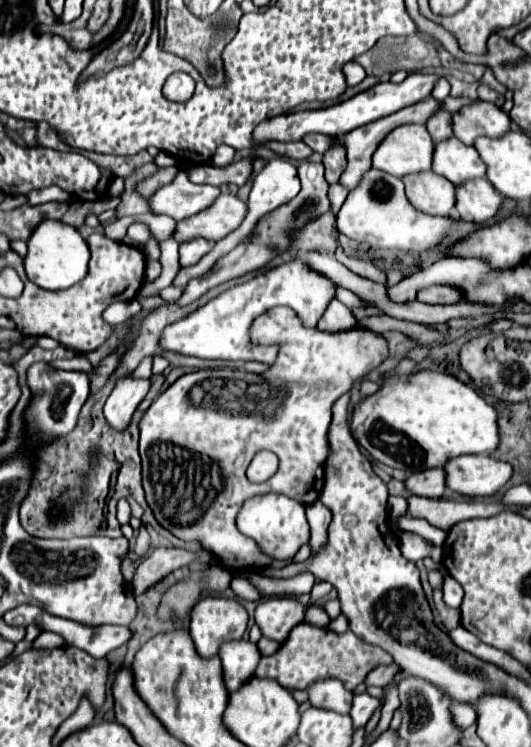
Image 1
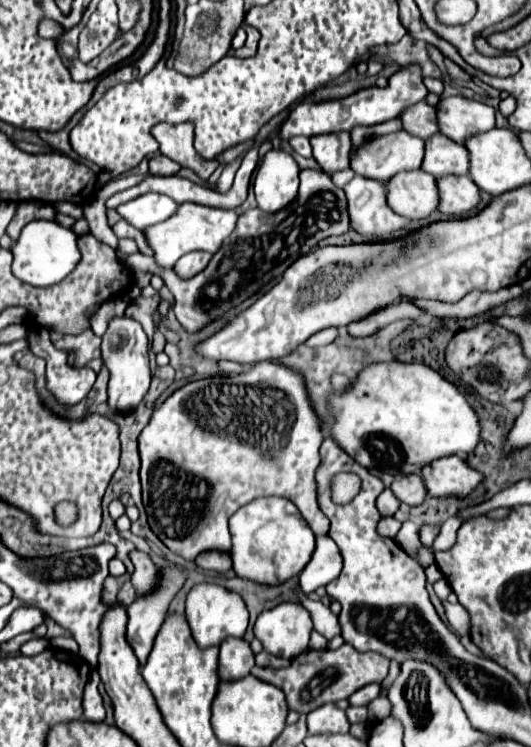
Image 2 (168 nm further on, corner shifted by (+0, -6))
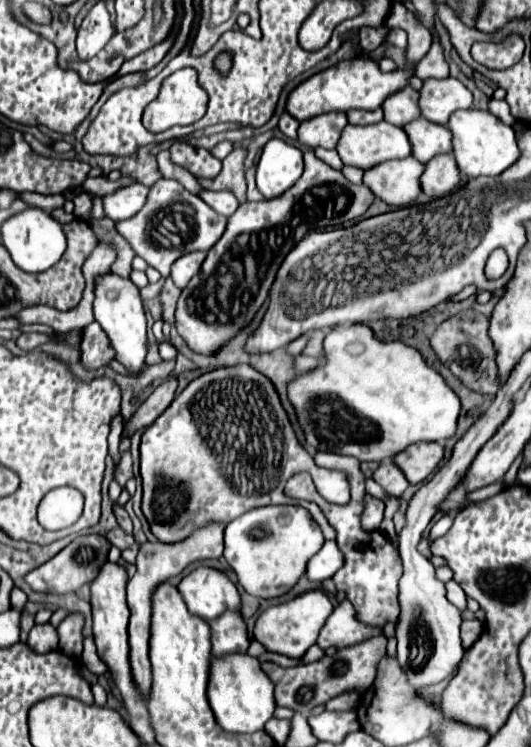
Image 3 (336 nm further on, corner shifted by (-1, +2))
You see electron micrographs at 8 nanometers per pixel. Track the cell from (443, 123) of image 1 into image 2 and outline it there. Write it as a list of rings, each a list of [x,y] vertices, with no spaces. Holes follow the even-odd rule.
[[[421,101],[413,107],[409,107],[407,111],[403,111],[401,121],[403,121],[405,131],[409,131],[411,135],[417,135],[421,139],[429,139],[435,133],[439,133],[437,111],[435,111],[435,107],[427,105],[425,101]]]

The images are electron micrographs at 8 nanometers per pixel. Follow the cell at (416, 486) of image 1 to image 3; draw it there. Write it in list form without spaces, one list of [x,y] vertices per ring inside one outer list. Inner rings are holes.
[[[384,459],[378,469],[372,473],[372,479],[390,495],[394,497],[400,497],[404,493],[404,489],[408,487],[408,481],[404,477],[404,473],[394,467],[394,463],[390,459]]]

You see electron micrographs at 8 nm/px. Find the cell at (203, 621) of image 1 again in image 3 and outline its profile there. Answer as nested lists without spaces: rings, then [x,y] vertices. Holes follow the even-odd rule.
[[[198,567],[188,573],[178,583],[178,591],[184,595],[190,613],[204,621],[212,621],[228,609],[240,609],[236,585],[222,571],[212,567]]]

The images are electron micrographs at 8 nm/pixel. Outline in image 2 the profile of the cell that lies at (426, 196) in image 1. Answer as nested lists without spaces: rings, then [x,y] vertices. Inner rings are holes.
[[[423,169],[401,171],[387,183],[387,203],[409,219],[427,219],[439,207],[437,181]]]

